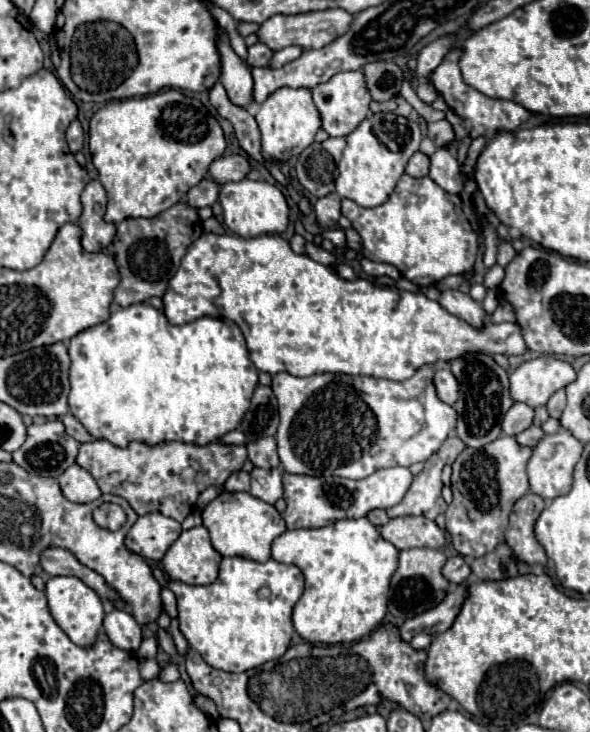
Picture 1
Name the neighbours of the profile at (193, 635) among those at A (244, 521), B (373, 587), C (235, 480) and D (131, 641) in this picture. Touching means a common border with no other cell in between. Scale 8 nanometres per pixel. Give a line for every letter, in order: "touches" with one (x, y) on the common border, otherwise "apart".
A: touches (248, 558)
B: touches (303, 586)
C: apart
D: apart

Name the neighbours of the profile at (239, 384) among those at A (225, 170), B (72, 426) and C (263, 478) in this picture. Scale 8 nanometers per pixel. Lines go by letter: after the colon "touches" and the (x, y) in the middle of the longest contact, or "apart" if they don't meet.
A: apart
B: touches (82, 424)
C: apart

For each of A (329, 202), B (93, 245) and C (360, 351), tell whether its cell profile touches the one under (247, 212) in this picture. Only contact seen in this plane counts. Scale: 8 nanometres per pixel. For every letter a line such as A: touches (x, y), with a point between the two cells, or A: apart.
A: apart
B: apart
C: touches (253, 236)

